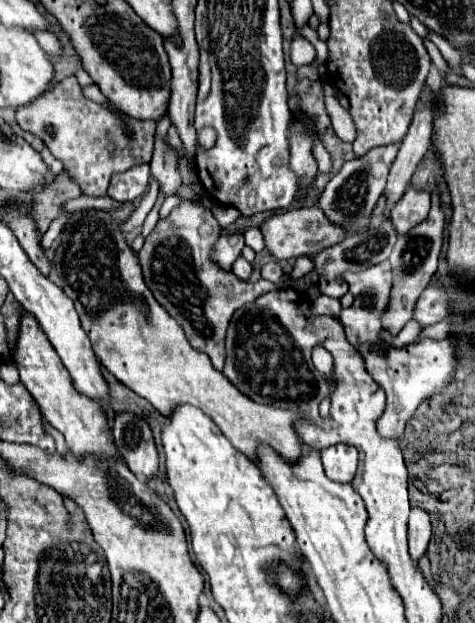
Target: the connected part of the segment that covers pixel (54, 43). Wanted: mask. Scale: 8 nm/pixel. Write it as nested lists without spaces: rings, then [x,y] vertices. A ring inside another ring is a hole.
[[[34,32],[34,36],[36,36],[36,40],[40,42],[40,46],[50,56],[60,56],[62,54],[62,44],[60,44],[60,40],[52,32]]]

